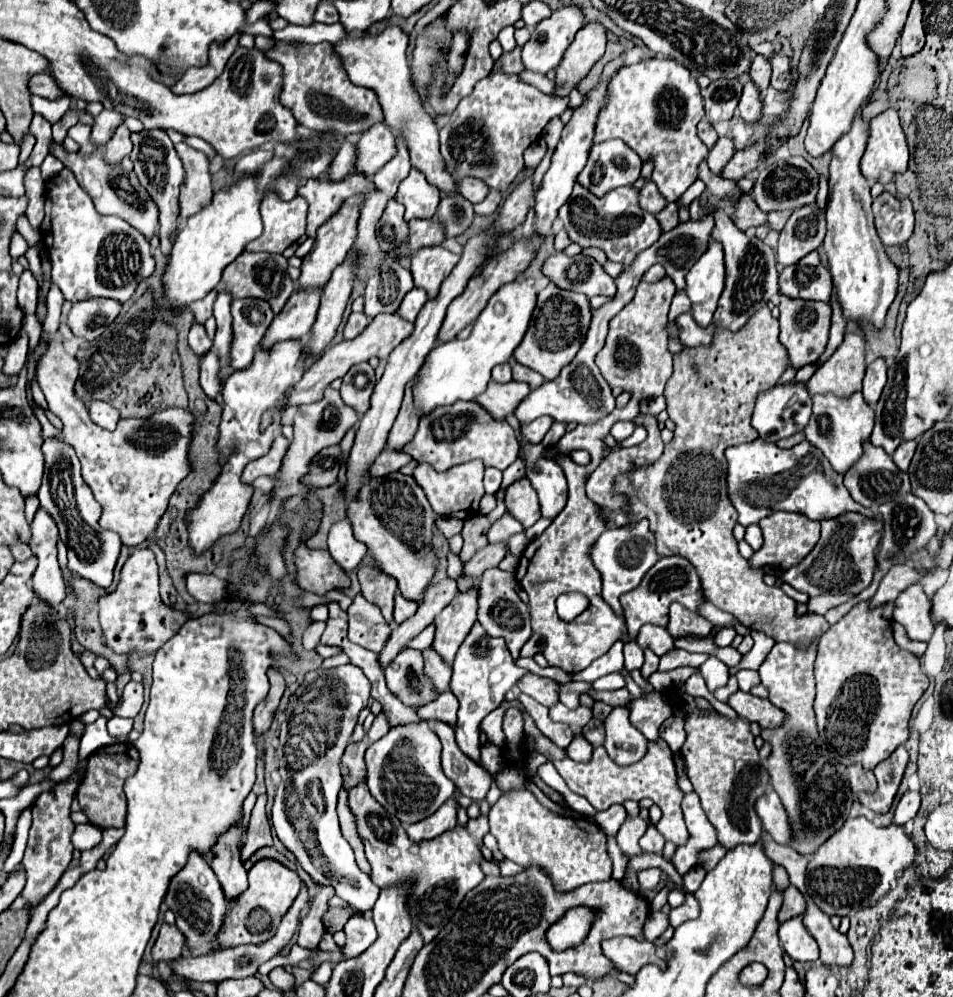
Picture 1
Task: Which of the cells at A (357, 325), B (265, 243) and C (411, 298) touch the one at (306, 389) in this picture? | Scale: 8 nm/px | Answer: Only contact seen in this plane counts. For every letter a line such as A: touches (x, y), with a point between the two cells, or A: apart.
A: touches (359, 333)
B: apart
C: touches (404, 318)

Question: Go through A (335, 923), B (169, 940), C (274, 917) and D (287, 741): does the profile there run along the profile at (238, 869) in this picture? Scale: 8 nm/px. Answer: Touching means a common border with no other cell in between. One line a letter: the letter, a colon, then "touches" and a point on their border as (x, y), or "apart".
A: apart
B: apart
C: touches (244, 890)
D: apart

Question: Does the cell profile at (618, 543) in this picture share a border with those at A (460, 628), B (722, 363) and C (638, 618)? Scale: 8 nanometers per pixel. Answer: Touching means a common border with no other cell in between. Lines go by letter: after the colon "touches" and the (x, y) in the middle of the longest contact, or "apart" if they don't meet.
A: apart
B: touches (651, 530)
C: touches (634, 587)

